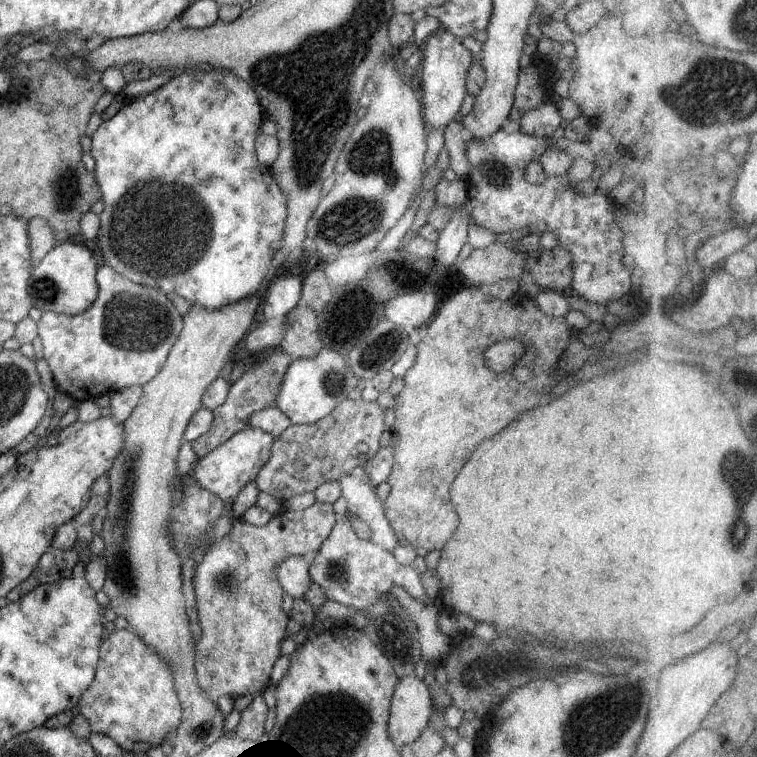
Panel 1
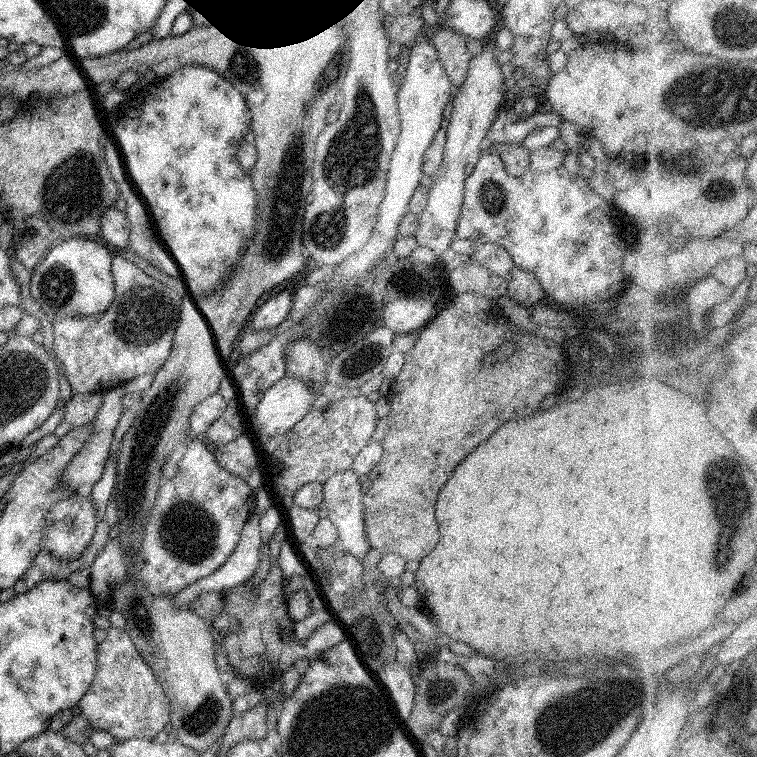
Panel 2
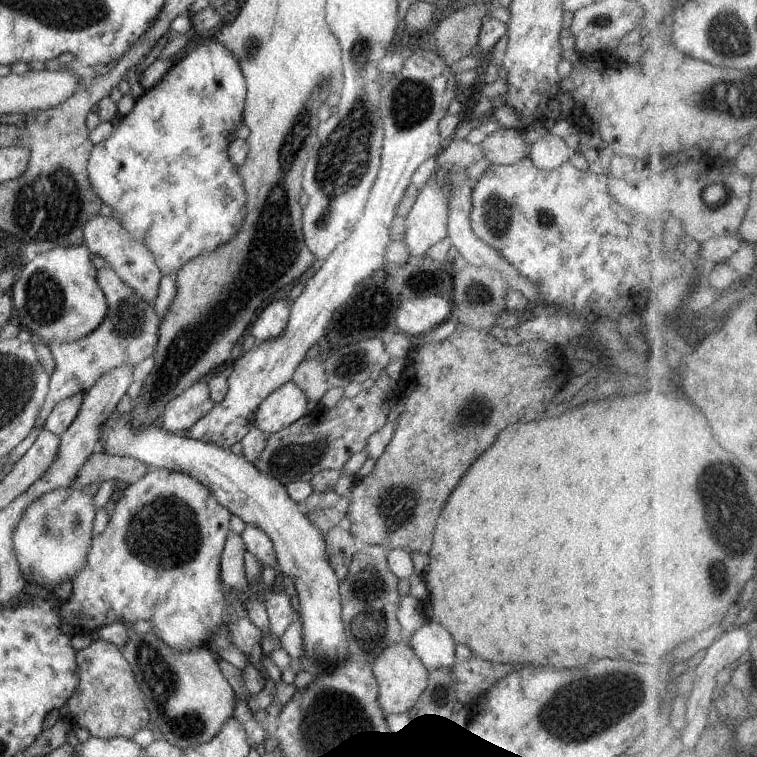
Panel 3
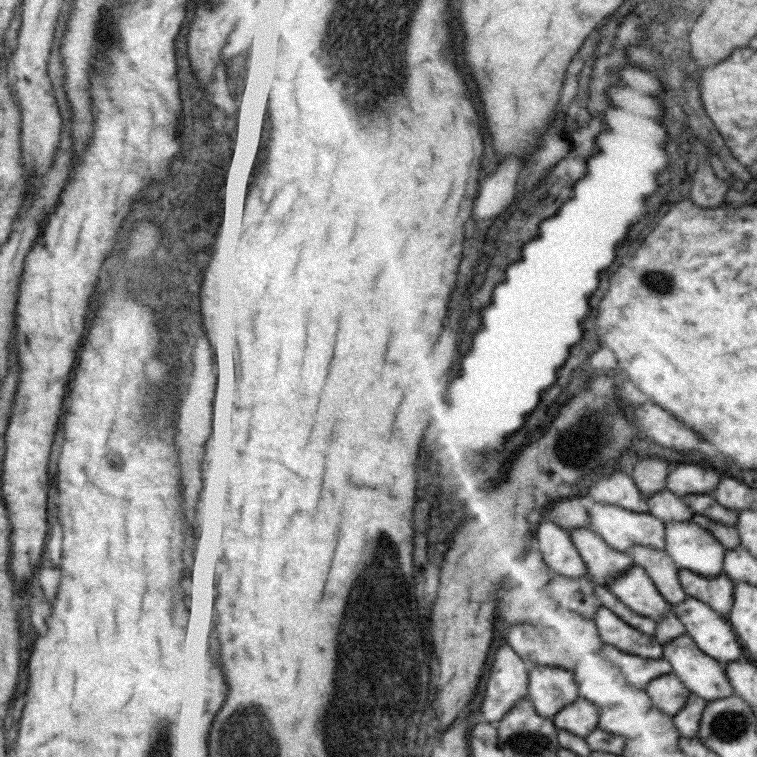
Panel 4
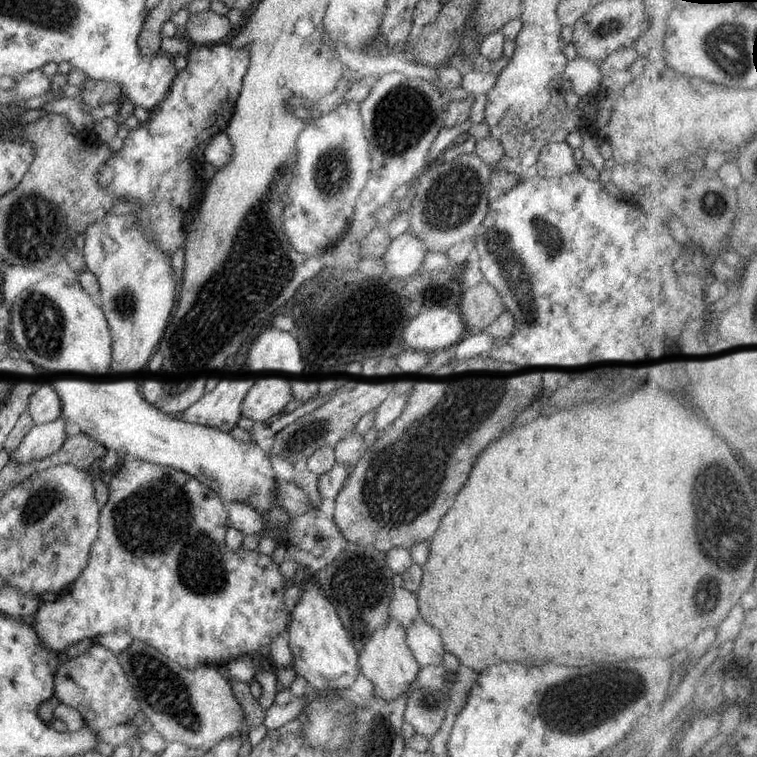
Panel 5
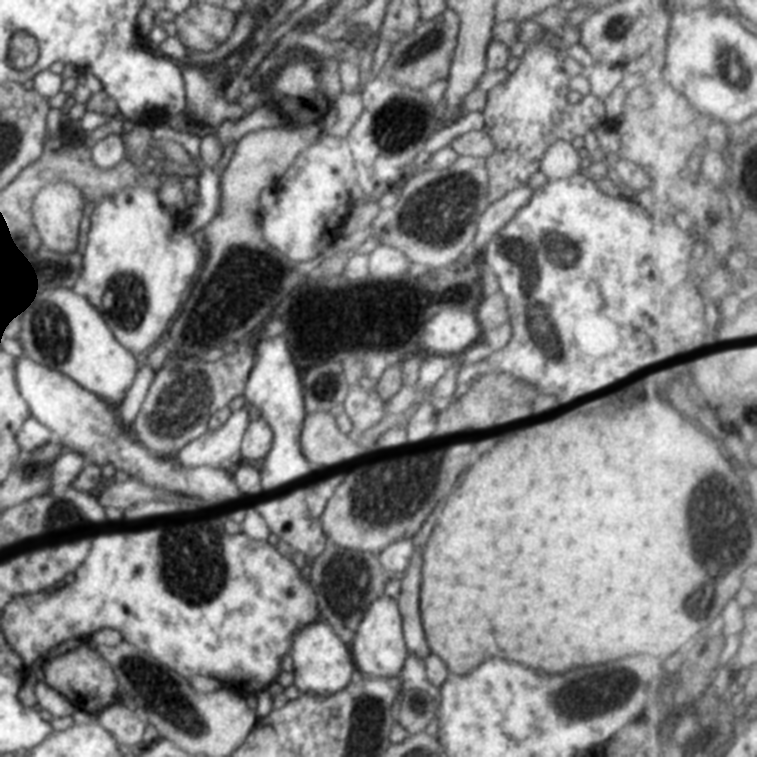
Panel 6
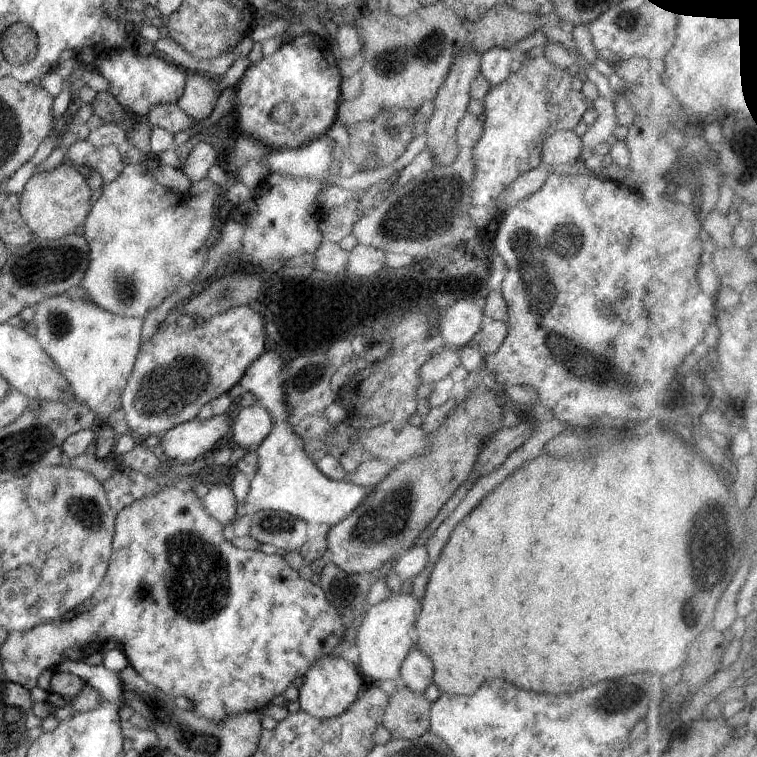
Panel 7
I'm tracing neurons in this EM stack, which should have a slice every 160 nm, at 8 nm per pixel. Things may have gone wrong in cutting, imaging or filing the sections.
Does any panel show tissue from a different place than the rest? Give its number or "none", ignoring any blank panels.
4

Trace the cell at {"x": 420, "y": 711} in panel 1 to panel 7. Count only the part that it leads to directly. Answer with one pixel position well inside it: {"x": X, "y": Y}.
{"x": 387, "y": 635}

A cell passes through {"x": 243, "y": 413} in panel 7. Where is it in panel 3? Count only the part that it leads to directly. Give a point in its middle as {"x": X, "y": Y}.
{"x": 288, "y": 404}

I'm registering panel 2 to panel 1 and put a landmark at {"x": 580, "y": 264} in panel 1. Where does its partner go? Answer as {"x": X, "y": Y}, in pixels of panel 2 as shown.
{"x": 574, "y": 267}

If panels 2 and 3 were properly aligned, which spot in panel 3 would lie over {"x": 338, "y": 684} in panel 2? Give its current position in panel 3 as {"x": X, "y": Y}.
{"x": 327, "y": 690}

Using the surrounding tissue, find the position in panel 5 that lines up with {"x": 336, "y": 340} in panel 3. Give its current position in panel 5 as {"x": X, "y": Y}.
{"x": 337, "y": 355}

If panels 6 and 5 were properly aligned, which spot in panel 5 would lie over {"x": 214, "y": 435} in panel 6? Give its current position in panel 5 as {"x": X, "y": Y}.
{"x": 208, "y": 399}

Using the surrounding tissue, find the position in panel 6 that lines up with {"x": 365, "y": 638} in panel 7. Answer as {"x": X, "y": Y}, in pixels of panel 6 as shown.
{"x": 362, "y": 628}

